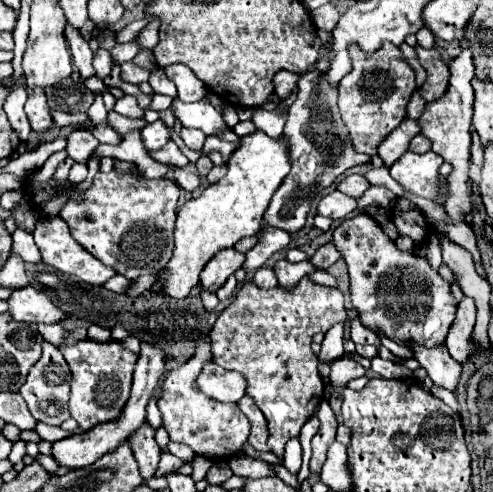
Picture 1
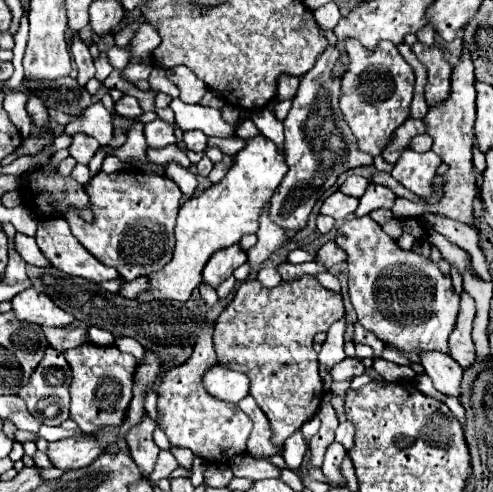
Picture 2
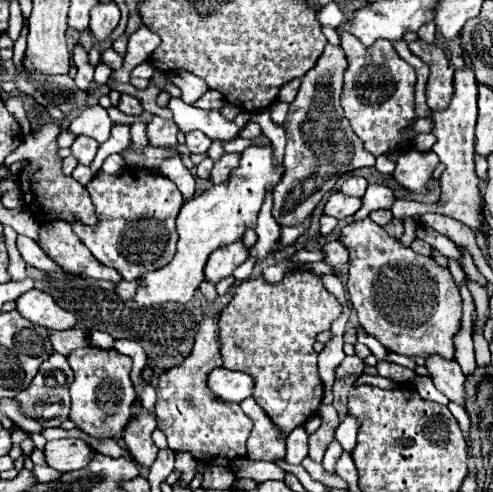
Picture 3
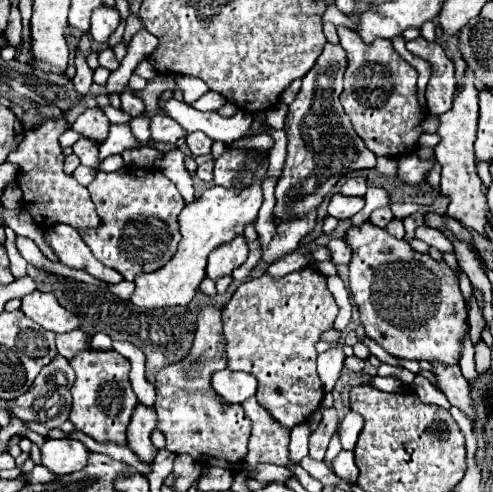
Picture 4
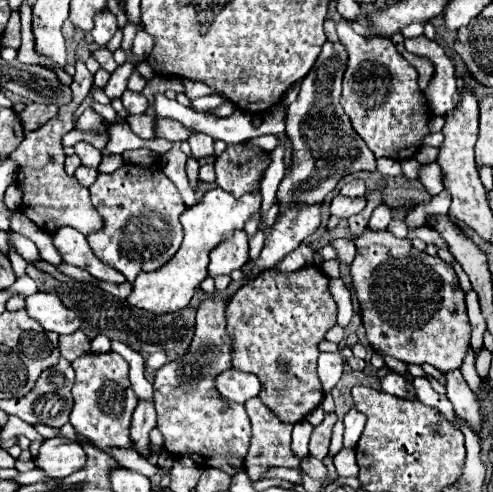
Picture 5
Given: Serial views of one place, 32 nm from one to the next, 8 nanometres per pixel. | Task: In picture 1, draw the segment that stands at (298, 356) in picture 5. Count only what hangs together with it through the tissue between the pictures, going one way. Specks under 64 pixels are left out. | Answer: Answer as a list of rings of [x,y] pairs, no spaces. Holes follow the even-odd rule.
[[[304,276],[294,288],[258,288],[254,282],[244,282],[236,294],[236,300],[218,316],[210,330],[214,362],[226,370],[236,370],[248,380],[248,396],[252,396],[258,408],[264,412],[270,428],[268,446],[282,458],[284,446],[292,436],[300,434],[300,428],[310,420],[324,398],[324,380],[318,372],[318,356],[312,352],[312,336],[328,332],[336,322],[346,322],[344,296],[338,288],[326,288]]]

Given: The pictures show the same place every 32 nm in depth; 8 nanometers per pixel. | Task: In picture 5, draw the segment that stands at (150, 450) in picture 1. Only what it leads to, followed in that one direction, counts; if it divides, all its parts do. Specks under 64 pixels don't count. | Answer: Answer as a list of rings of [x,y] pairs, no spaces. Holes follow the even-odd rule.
[[[140,400],[134,416],[132,416],[132,440],[136,440],[136,450],[146,458],[148,456],[148,448],[150,448],[150,440],[148,434],[150,430],[156,426],[156,410],[154,410],[154,402],[146,402]]]

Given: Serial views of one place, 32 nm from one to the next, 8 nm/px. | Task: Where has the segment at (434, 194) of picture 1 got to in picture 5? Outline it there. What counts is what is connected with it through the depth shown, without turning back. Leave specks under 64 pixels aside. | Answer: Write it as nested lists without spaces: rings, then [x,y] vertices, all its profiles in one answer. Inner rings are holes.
[[[402,160],[400,162],[402,164],[402,170],[404,170],[404,176],[408,178],[408,180],[416,180],[416,176],[418,176],[418,170],[422,168],[422,164],[418,162],[418,160]]]

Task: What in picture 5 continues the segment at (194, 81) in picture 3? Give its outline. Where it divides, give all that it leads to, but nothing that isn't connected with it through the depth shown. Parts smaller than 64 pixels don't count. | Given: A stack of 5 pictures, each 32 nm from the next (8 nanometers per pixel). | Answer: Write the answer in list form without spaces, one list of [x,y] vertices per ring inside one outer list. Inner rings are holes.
[[[184,80],[184,86],[186,86],[186,96],[190,98],[190,100],[194,100],[194,98],[198,98],[198,96],[208,96],[208,94],[218,94],[218,96],[222,96],[226,102],[228,102],[228,98],[222,94],[222,92],[218,92],[218,90],[214,90],[214,88],[210,88],[210,86],[206,86],[206,84],[202,84],[202,82],[192,82],[192,80]]]

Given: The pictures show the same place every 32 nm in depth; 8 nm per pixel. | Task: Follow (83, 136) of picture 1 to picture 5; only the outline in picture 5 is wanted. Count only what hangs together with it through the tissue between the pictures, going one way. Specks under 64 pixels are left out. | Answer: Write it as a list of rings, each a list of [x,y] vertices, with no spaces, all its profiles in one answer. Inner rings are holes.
[[[78,142],[74,148],[76,148],[76,154],[80,156],[80,160],[82,160],[84,166],[98,168],[98,164],[100,164],[100,160],[102,160],[100,150],[96,150],[96,148],[94,148],[92,144],[88,144],[88,142]]]

